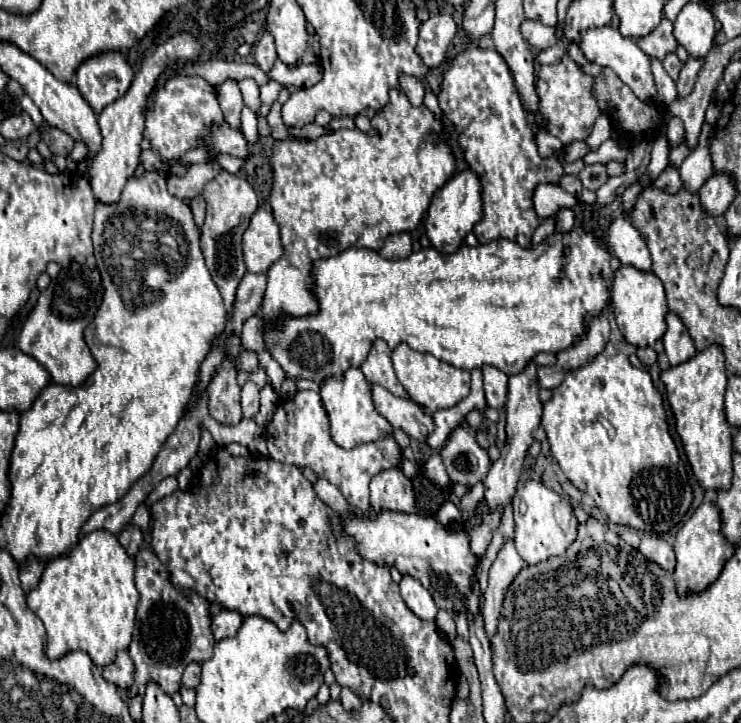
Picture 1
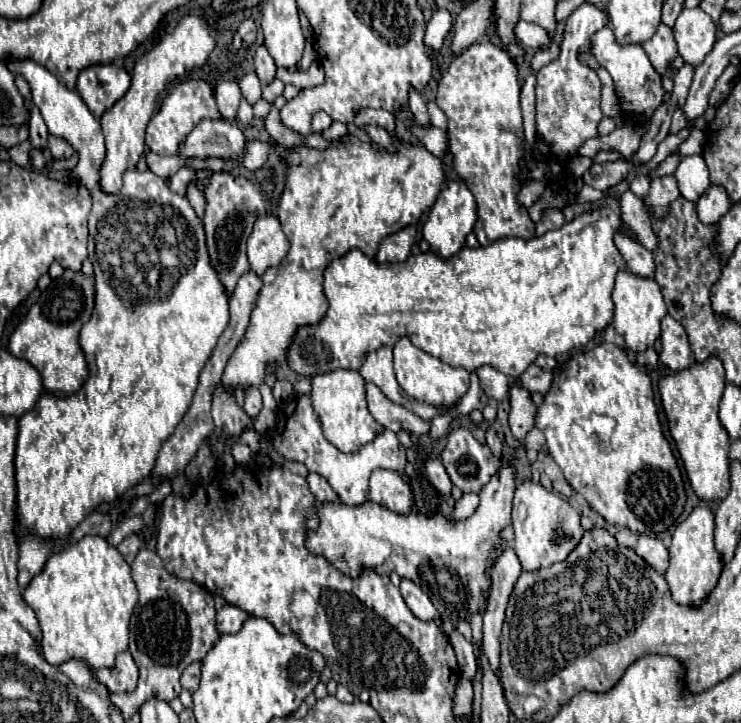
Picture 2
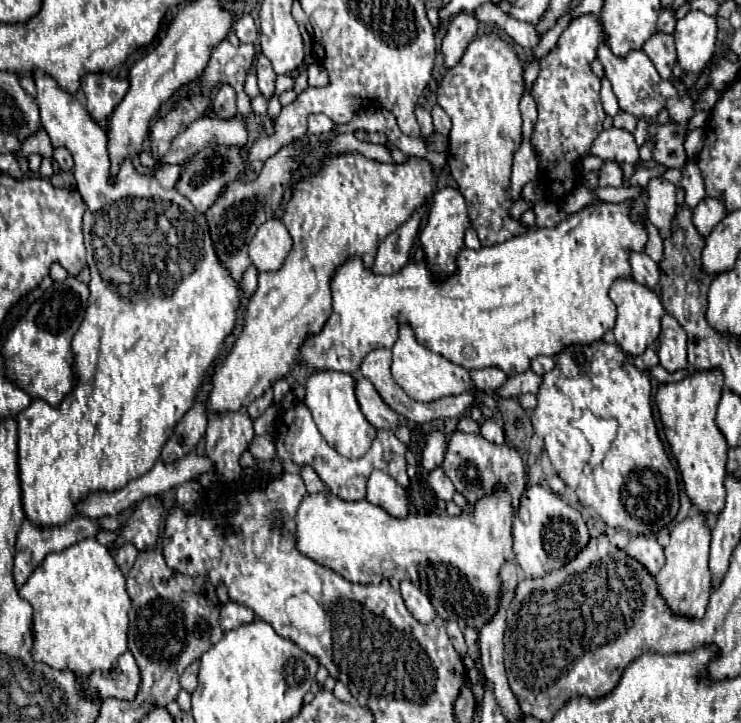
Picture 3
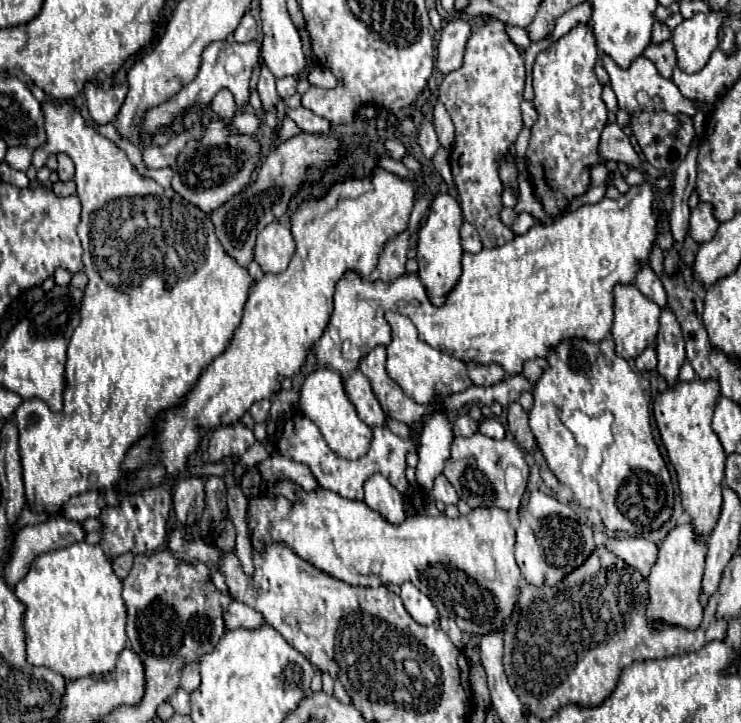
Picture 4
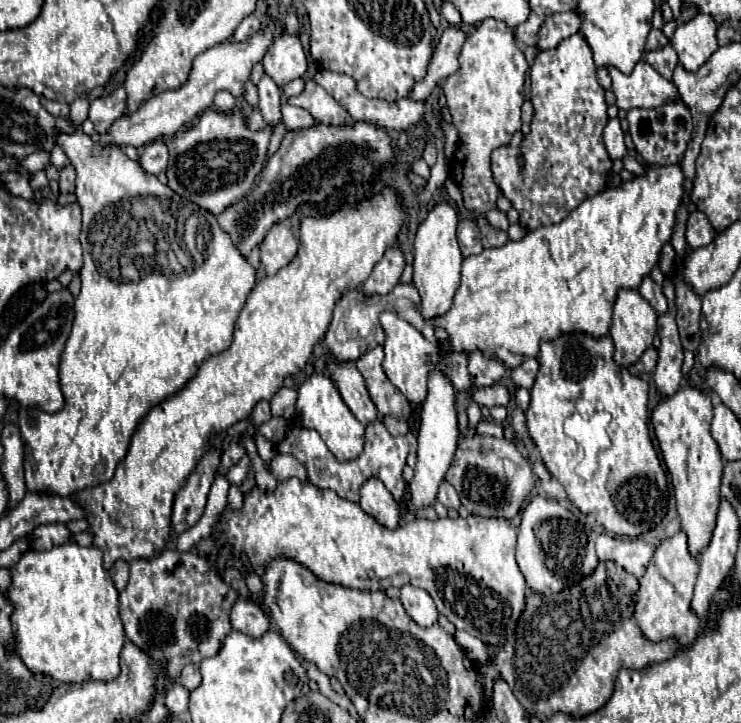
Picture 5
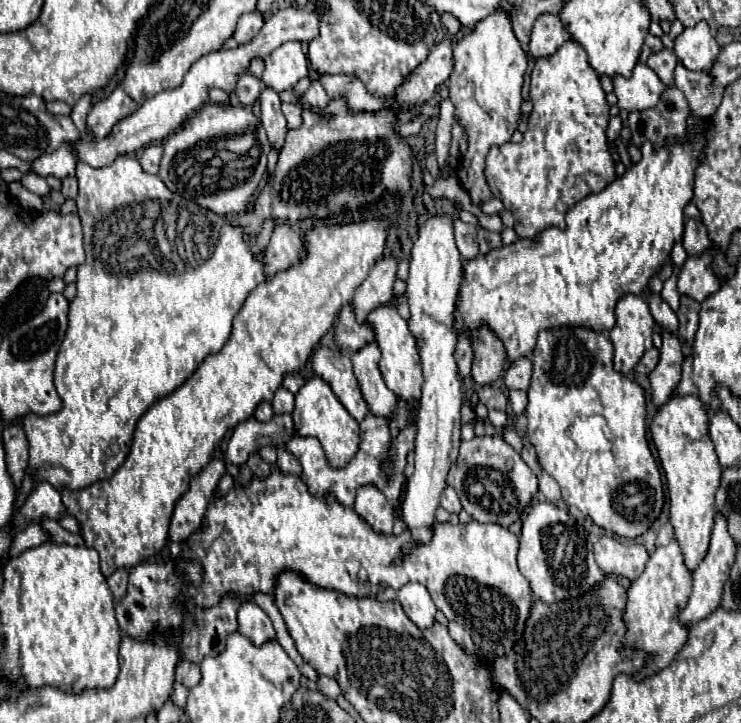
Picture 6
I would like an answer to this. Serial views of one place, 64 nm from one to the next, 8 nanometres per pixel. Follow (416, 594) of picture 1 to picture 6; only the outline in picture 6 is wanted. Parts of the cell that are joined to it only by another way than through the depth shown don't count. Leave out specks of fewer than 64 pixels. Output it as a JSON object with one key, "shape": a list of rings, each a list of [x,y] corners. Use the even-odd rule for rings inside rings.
{"shape":[[[404,584],[398,590],[398,600],[408,614],[408,618],[418,626],[418,628],[430,628],[434,624],[436,616],[436,606],[432,598],[428,596],[428,590],[422,584]]]}

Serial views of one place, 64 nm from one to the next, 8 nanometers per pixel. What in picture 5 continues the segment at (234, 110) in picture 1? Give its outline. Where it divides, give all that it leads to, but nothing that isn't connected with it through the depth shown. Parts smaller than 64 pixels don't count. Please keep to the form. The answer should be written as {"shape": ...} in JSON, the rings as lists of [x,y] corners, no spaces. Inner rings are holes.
{"shape":[[[218,92],[214,98],[214,106],[218,112],[232,112],[236,106],[236,100],[230,92]]]}

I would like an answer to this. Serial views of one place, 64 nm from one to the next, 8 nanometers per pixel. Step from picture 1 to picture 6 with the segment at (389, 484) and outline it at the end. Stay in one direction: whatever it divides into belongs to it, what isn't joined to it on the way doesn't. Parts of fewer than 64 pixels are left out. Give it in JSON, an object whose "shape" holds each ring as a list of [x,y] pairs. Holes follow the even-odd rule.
{"shape":[[[368,484],[358,488],[354,510],[376,530],[382,534],[390,534],[394,526],[394,508],[388,504],[386,496],[374,486]]]}

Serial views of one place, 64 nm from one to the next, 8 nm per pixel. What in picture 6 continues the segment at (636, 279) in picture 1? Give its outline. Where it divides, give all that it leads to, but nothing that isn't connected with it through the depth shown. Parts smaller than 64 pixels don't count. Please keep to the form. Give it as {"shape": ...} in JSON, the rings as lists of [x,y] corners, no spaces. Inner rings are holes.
{"shape":[[[624,294],[616,304],[616,324],[610,330],[614,344],[614,368],[618,372],[632,372],[642,354],[652,346],[654,316],[648,302],[640,294]]]}

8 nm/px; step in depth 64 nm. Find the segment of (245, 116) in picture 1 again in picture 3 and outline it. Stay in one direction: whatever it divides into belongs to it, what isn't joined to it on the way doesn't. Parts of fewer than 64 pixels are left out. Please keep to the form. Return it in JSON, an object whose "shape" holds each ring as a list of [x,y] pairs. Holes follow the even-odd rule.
{"shape":[[[228,40],[220,42],[218,48],[212,52],[210,62],[200,76],[200,88],[210,90],[210,86],[216,86],[220,82],[230,84],[236,94],[238,94],[238,114],[240,118],[248,118],[252,108],[250,108],[250,98],[246,96],[242,84],[246,78],[248,68],[254,62],[254,46],[252,44],[240,44],[234,48]]]}

